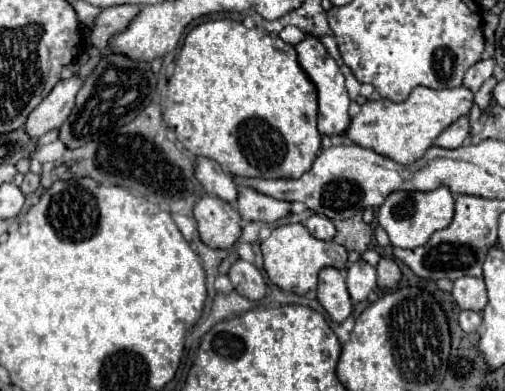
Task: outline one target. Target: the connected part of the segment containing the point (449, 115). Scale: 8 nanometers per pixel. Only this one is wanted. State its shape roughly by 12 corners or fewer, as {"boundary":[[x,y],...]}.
{"boundary":[[420,85],[366,101],[346,135],[408,165],[470,115],[474,93]]}

